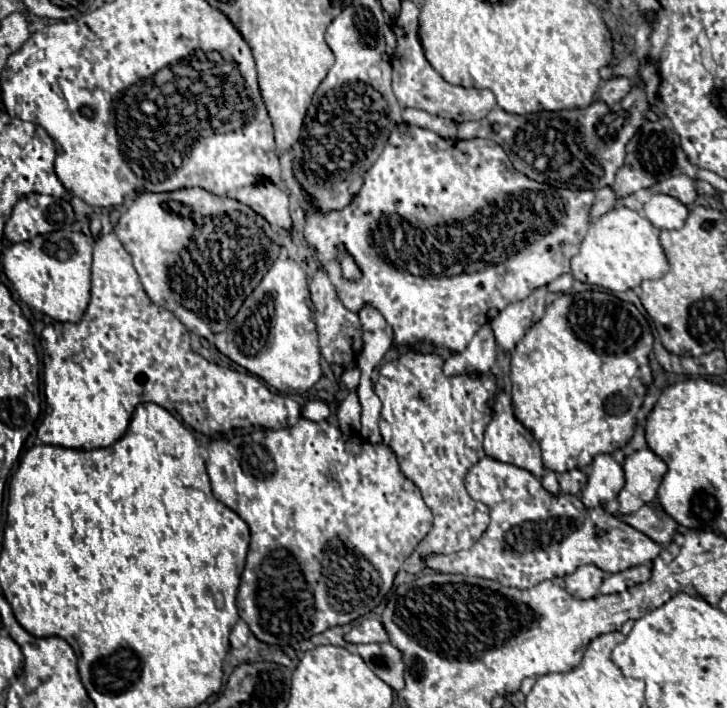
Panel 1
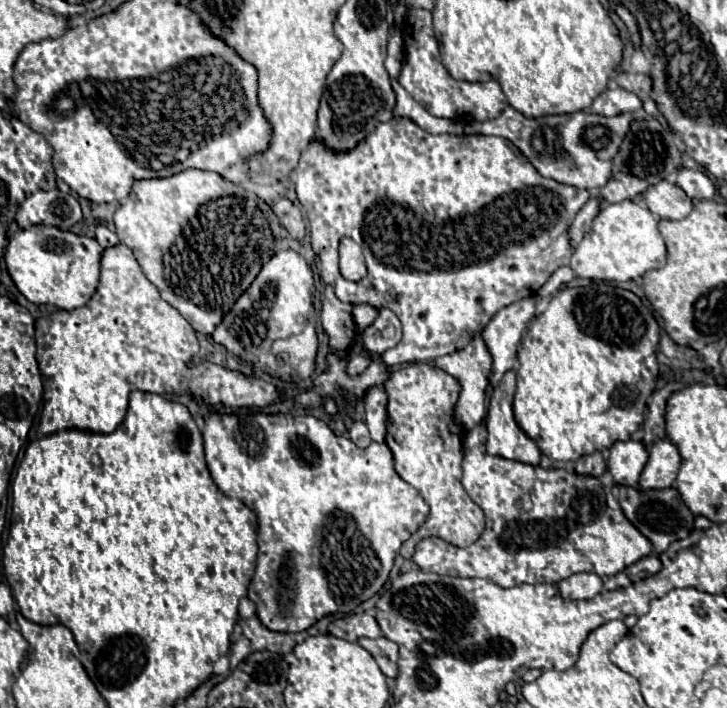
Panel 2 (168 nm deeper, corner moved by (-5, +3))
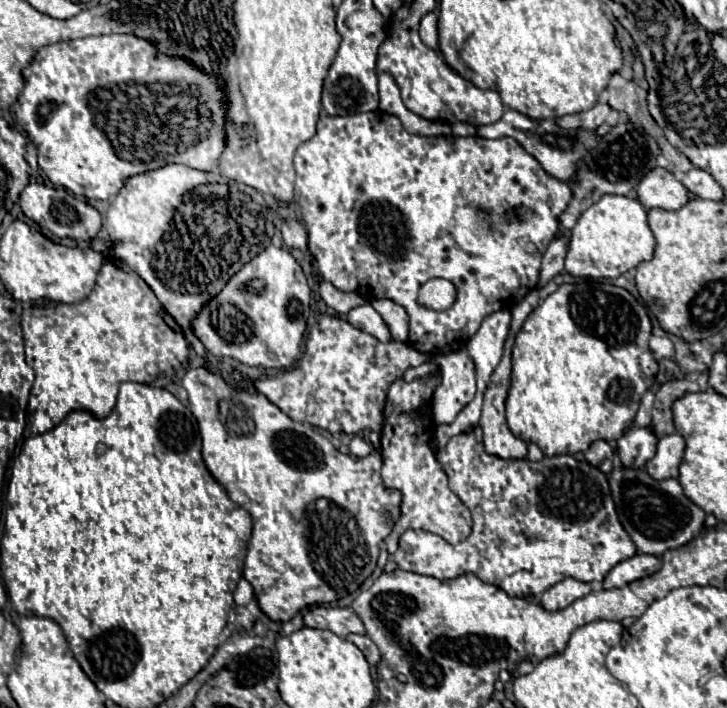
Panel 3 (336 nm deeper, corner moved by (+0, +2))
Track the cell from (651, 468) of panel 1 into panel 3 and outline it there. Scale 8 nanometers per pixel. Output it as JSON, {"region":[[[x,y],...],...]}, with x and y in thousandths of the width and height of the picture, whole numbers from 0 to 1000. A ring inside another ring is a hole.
{"region":[[[928,610],[920,616],[909,616],[901,644],[890,653],[890,667],[901,678],[931,675],[934,672],[934,655],[939,647],[939,636],[942,636],[942,621],[937,613]]]}

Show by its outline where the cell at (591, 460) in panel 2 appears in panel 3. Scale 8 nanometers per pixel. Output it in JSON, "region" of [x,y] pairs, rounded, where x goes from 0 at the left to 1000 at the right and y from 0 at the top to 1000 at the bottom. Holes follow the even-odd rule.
{"region":[[[821,621],[810,630],[810,636],[802,641],[805,650],[810,650],[810,655],[827,661],[832,669],[838,669],[843,664],[843,650],[849,644],[849,636],[840,633],[838,624],[832,621]]]}

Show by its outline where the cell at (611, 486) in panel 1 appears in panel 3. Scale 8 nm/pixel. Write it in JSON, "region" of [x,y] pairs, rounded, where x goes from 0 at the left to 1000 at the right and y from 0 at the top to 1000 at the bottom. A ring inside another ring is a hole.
{"region":[[[865,605],[849,621],[849,638],[862,661],[882,661],[890,650],[898,647],[904,633],[904,616],[898,605]]]}

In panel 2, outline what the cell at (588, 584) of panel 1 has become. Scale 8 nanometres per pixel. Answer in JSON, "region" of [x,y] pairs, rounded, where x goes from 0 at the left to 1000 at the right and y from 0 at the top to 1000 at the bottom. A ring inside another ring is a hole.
{"region":[[[792,809],[768,823],[776,846],[814,846],[828,835],[828,818],[820,809]]]}

